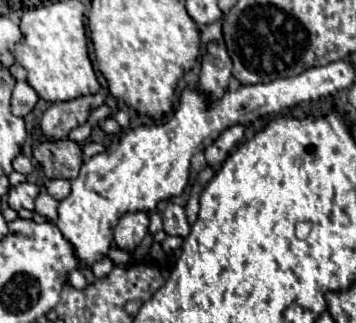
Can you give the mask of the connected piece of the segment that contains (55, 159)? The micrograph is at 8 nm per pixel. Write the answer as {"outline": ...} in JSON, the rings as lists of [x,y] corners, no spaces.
{"outline":[[[40,131],[34,135],[34,157],[50,179],[74,179],[82,167],[82,149],[70,139],[40,141]]]}

